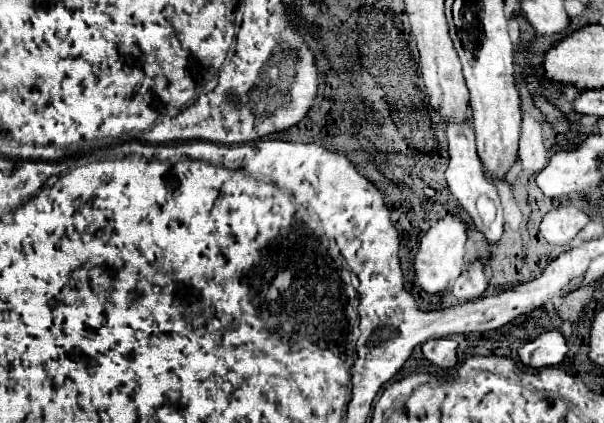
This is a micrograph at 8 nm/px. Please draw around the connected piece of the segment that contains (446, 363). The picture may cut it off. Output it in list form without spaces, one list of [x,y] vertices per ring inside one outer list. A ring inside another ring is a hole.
[[[431,339],[423,343],[423,355],[429,363],[441,367],[441,369],[451,369],[457,363],[457,341],[453,339]]]

